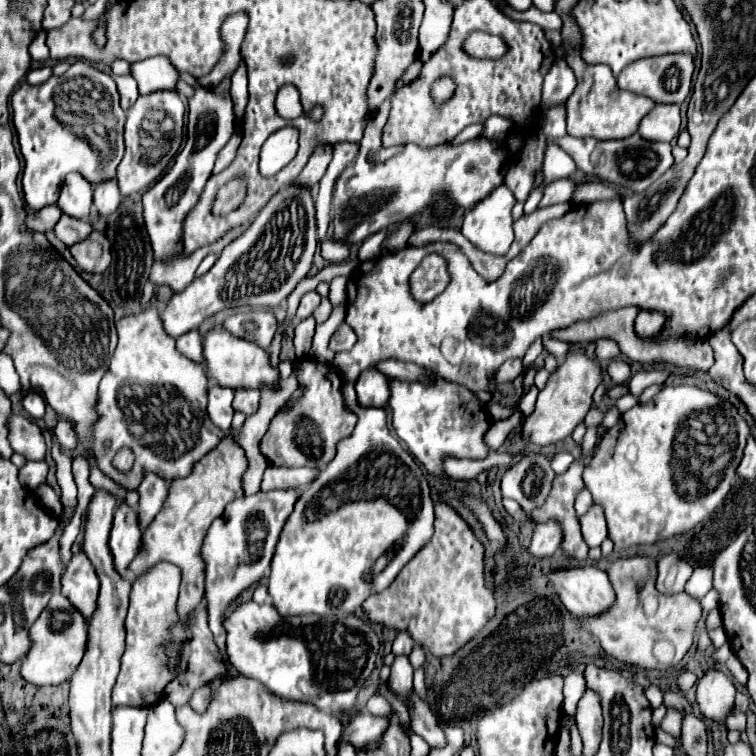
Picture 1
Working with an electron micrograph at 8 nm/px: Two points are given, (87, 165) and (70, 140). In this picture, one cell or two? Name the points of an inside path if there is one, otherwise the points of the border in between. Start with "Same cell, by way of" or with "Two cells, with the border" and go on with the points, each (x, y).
Same cell, by way of (74, 154)

